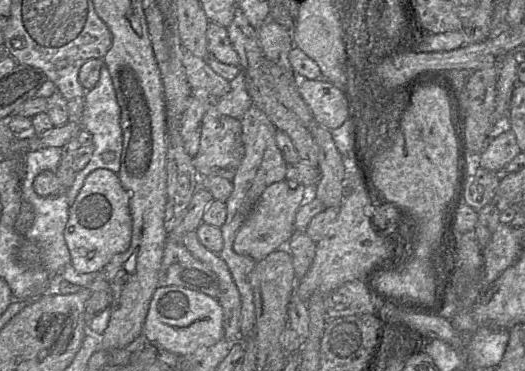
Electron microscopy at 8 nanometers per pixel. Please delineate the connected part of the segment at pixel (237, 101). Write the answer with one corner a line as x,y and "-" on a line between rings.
241,70
229,82
229,85
229,92
218,100
215,100
216,108
221,114
240,120
245,112
253,105
246,88
245,76

